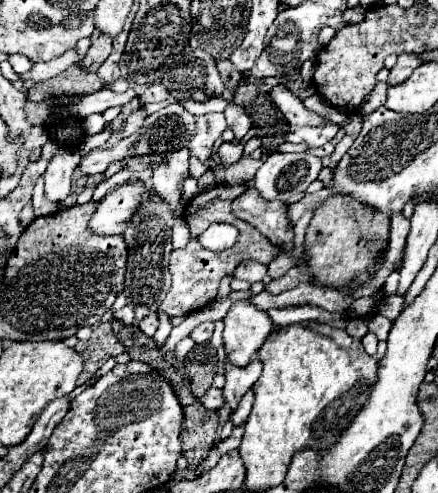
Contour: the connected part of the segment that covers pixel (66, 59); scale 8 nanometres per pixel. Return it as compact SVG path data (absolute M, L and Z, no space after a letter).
M72 48L72 50L68 50L66 54L62 54L60 58L54 58L54 60L50 60L50 62L38 62L38 64L34 64L26 74L20 76L20 80L34 80L34 82L48 80L48 78L52 78L52 76L58 76L58 74L64 72L68 66L72 66L72 64L76 64L76 62L80 62L80 60L82 60L82 58L78 56L76 48Z

